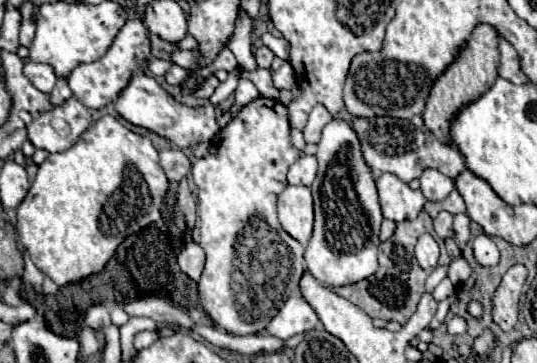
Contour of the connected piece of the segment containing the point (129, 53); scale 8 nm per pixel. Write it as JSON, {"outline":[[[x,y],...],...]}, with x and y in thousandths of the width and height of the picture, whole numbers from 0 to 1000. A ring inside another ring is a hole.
{"outline":[[[240,52],[229,69],[229,80],[218,91],[214,113],[207,118],[207,135],[184,168],[173,168],[162,179],[143,179],[132,196],[128,240],[132,240],[136,262],[158,295],[192,300],[196,289],[210,284],[222,267],[222,256],[240,234],[248,201],[274,179],[277,146],[281,146],[281,113],[277,113],[277,85],[274,85],[266,52]]]}

